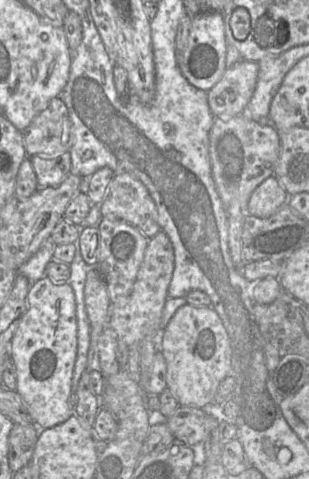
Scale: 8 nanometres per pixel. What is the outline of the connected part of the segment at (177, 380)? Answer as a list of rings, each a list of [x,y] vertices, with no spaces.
[[[179,307],[163,331],[161,352],[167,365],[167,387],[180,406],[202,408],[213,402],[219,384],[231,369],[230,340],[213,307]]]

